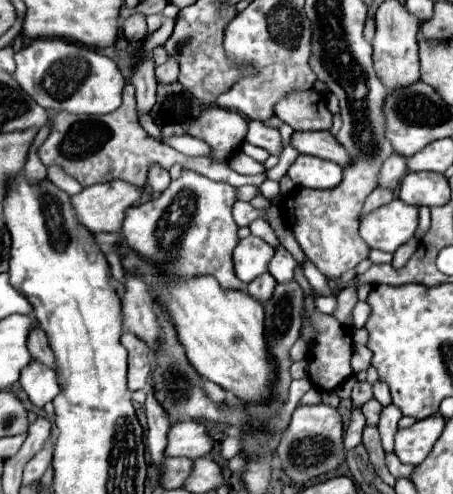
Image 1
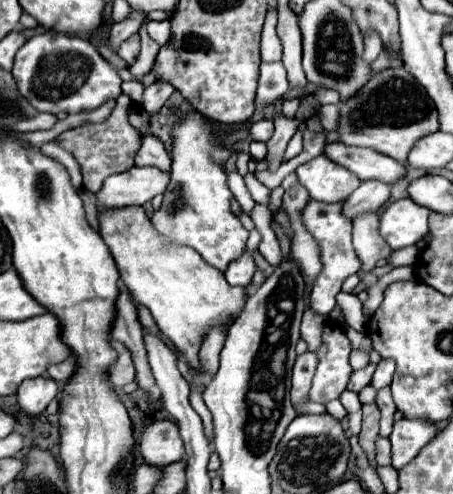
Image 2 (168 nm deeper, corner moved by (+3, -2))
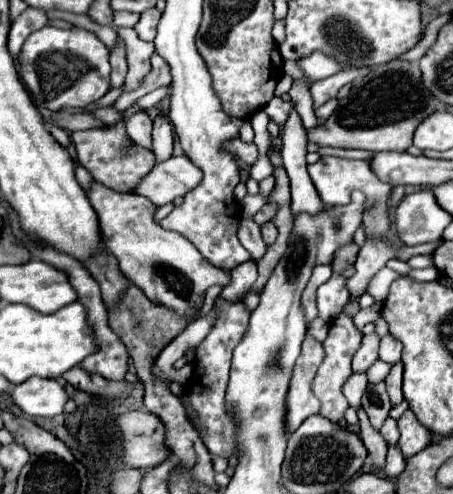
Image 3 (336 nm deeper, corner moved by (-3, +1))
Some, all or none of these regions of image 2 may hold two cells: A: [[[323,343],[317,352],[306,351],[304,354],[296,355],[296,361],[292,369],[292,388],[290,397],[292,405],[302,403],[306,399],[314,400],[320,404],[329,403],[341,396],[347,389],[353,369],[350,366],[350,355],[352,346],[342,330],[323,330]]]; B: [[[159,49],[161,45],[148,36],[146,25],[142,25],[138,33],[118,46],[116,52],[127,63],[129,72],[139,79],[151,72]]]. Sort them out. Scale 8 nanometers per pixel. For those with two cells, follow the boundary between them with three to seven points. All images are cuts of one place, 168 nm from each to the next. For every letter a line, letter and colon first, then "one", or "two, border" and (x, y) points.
A: two, border (316, 353), (317, 362), (311, 378), (308, 398)
B: two, border (138, 32), (139, 51), (129, 65)

